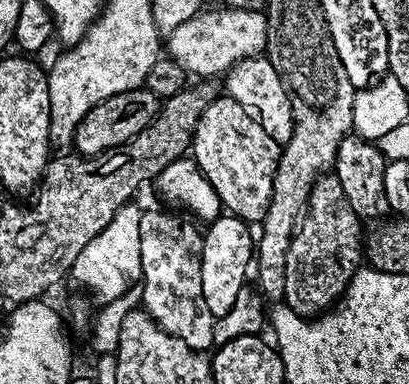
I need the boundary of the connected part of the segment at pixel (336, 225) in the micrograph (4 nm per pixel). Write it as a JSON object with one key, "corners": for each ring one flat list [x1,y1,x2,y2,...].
{"corners":[[336,174,321,175,313,186,307,213,294,234,285,265,284,305,302,316,317,316,330,309,344,295,355,271,363,262,363,226,355,208,343,196,343,184]]}

